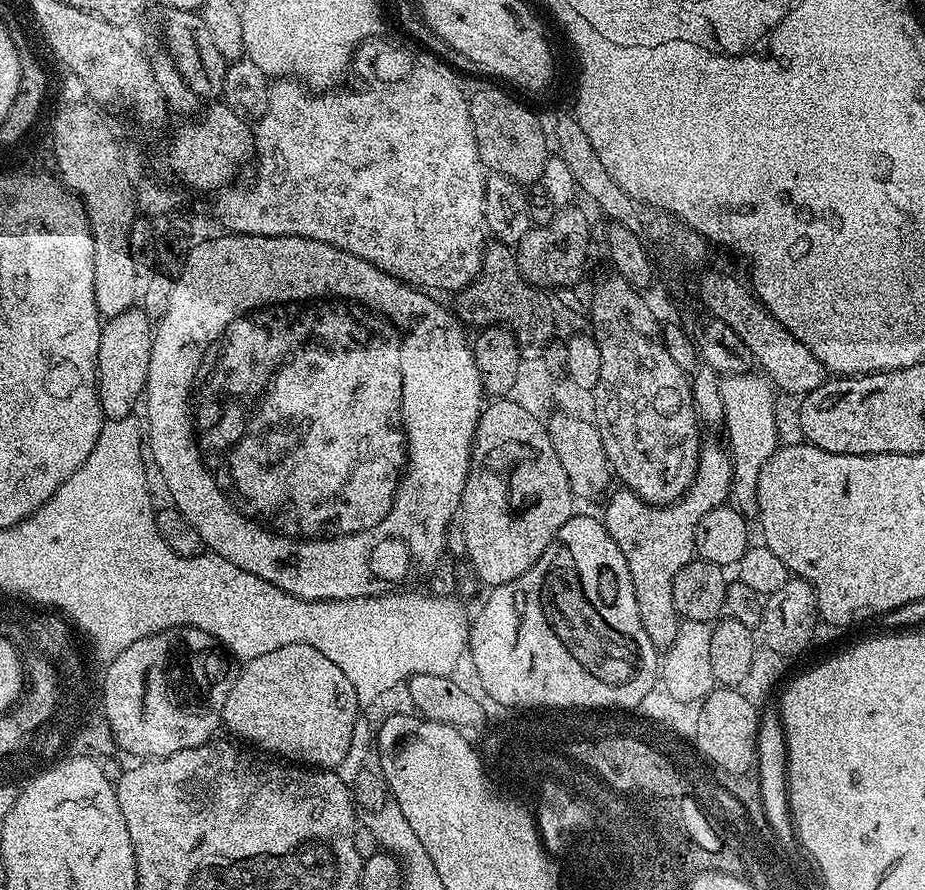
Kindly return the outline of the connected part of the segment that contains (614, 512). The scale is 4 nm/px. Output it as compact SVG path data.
M708 443L701 447L696 481L672 504L648 504L638 498L638 494L627 490L613 491L607 497L602 523L618 550L622 550L622 558L626 558L634 582L634 598L638 598L638 618L656 648L668 648L678 636L682 617L674 606L674 574L696 556L698 522L710 514L710 510L723 508L730 500L732 457L721 448Z

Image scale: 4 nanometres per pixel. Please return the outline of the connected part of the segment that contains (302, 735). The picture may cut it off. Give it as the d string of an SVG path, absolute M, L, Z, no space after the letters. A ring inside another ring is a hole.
M292 643L262 654L247 661L243 668L241 674L239 671L233 679L227 695L223 707L223 727L268 752L282 755L279 757L294 758L296 760L293 761L322 770L337 769L350 748L354 722L360 715L357 685L350 682L346 674L321 651L305 643Z

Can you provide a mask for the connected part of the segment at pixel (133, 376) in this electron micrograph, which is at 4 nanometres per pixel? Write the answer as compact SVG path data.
M140 306L122 310L122 314L103 321L98 338L96 389L100 391L100 413L105 421L121 420L137 411L136 403L141 403L148 387L153 331L154 321Z

